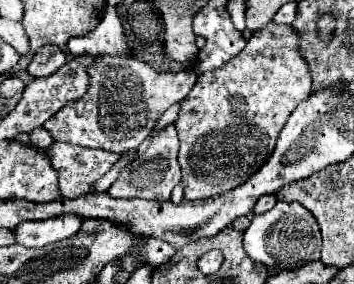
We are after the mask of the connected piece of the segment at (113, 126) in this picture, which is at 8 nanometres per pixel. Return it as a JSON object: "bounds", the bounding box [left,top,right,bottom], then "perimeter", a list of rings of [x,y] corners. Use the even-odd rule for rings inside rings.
{"bounds":[45,55,197,153],"perimeter":[[[99,55],[95,57],[97,69],[89,71],[89,89],[87,93],[75,101],[59,109],[49,121],[45,121],[45,129],[51,133],[53,141],[63,141],[69,145],[97,147],[113,153],[125,153],[129,149],[137,149],[143,139],[151,133],[159,117],[177,101],[183,101],[193,89],[197,75],[193,69],[185,69],[179,73],[157,73],[147,63],[137,57],[117,57],[117,55]],[[121,105],[141,105],[141,113],[137,113],[135,127],[129,129],[129,121],[123,121]]]}

